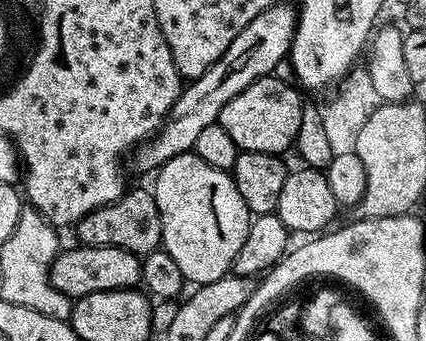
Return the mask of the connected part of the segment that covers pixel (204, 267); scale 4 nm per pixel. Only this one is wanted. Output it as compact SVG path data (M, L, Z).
M190 151L162 164L153 179L163 231L161 248L177 262L184 281L191 283L192 280L192 285L198 286L228 275L235 267L237 250L241 250L253 219L231 173L201 162L201 158Z

